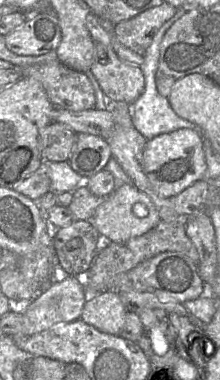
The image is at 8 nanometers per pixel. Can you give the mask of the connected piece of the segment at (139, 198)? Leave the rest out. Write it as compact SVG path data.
M130 182L117 186L110 195L106 196L104 201L96 208L90 221L103 243L123 243L147 233L159 224L161 218L148 195Z

